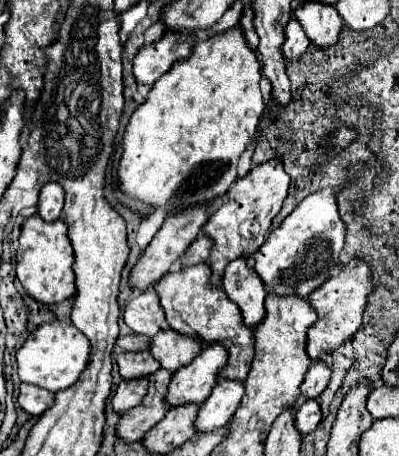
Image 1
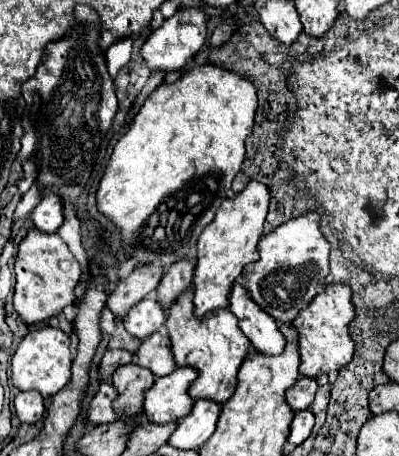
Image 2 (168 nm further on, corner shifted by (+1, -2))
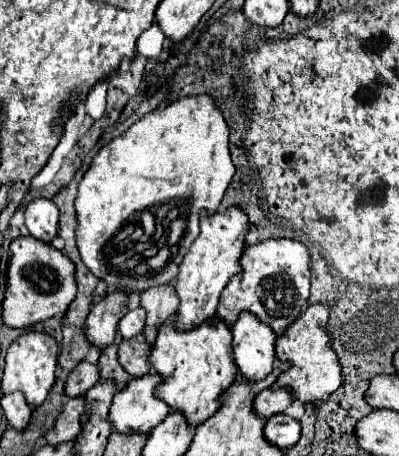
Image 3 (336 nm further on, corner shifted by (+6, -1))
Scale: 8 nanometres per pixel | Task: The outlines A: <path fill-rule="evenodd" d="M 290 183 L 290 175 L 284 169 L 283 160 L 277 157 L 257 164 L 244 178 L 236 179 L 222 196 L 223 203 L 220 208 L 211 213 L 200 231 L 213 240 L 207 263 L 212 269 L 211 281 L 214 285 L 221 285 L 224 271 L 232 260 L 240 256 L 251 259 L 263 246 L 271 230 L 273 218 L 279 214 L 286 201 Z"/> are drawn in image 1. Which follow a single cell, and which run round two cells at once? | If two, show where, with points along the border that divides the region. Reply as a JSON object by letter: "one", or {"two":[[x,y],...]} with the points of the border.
{"A":"one"}

